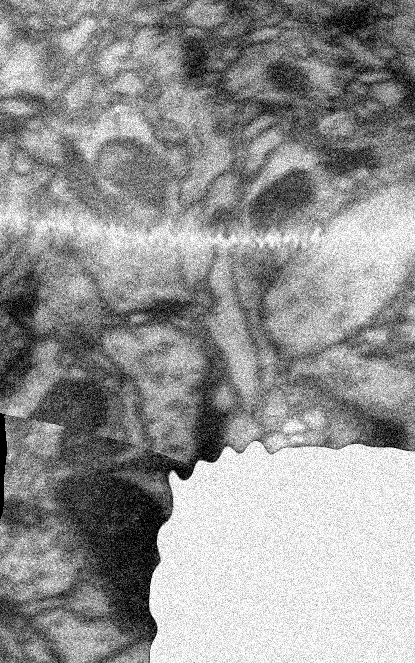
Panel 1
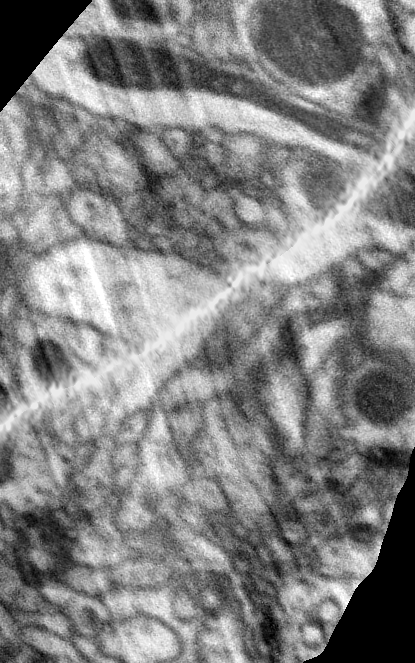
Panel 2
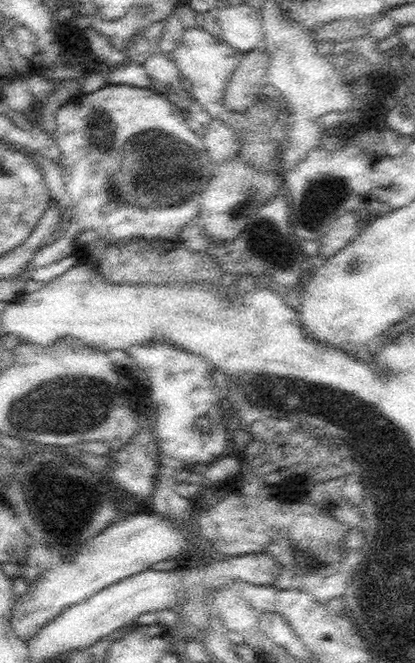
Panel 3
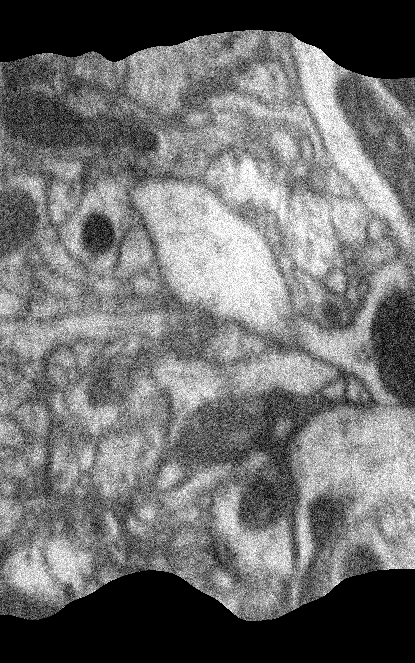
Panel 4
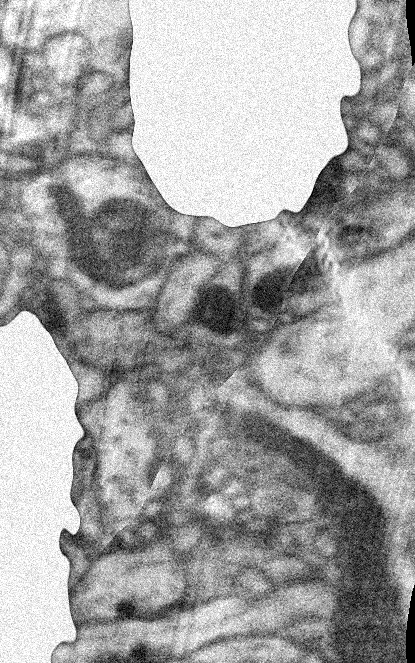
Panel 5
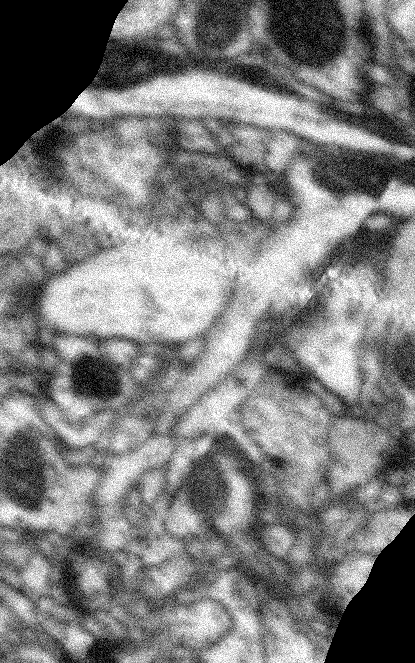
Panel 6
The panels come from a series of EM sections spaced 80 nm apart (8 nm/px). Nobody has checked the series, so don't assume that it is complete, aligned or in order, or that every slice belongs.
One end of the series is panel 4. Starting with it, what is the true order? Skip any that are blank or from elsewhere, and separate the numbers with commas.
4, 2, 6, 1, 5, 3

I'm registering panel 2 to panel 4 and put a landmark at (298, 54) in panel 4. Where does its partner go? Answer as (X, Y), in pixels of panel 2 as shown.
(50, 81)

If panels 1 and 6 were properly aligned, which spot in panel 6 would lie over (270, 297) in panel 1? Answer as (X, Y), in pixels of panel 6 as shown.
(178, 331)

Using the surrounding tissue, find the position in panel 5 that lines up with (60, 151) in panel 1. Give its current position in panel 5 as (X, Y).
(63, 216)

